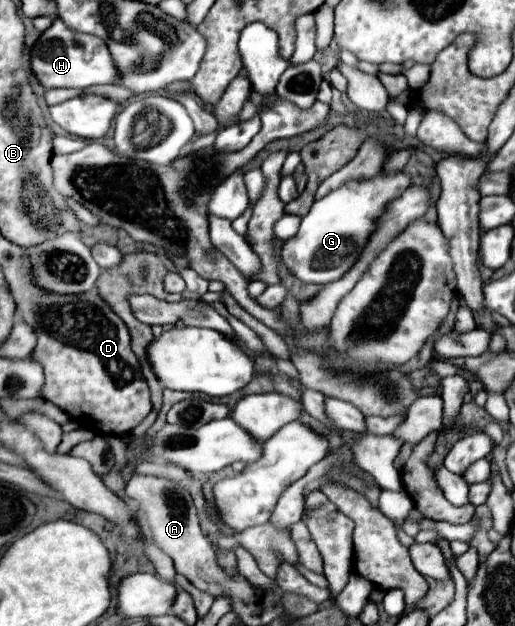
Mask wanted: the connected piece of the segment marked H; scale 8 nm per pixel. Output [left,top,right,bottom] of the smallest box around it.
[30,18,118,88]

